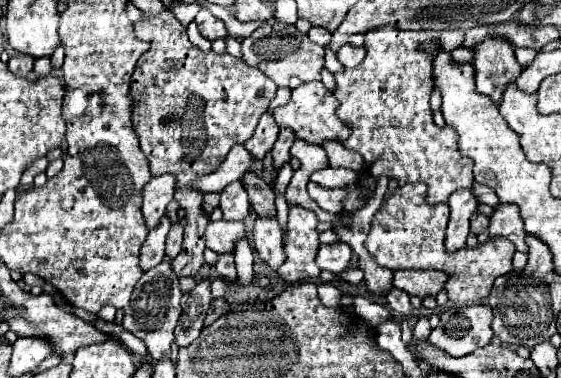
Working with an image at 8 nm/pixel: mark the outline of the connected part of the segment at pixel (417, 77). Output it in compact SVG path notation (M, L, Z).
M382 26L366 32L366 58L364 62L354 68L354 70L344 70L336 76L338 88L334 96L340 102L338 108L338 118L346 122L352 128L352 134L346 142L342 142L348 150L360 152L366 162L366 170L372 172L374 178L386 174L388 178L396 178L400 186L408 182L424 182L428 186L428 202L430 204L440 204L448 202L450 194L454 190L472 186L474 176L472 176L472 160L466 160L456 146L456 132L450 126L438 128L432 120L432 110L430 110L430 92L434 88L432 80L432 60L434 52L422 52L420 46L422 42L438 42L438 46L446 52L458 48L462 44L462 30L442 30L442 32L404 32L394 26Z

